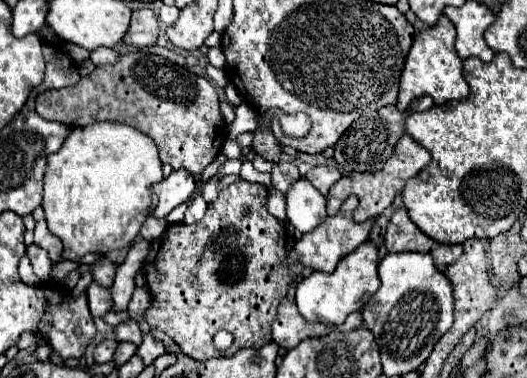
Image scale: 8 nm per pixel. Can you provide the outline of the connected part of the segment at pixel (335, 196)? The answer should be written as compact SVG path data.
M409 135L401 137L401 141L397 143L397 149L393 151L393 157L389 157L389 161L385 163L385 167L381 171L375 171L375 173L349 173L345 177L341 177L333 189L329 191L327 195L327 215L337 215L343 201L349 197L349 195L357 195L359 197L359 205L353 213L353 219L355 221L367 221L367 219L373 219L377 215L383 213L383 209L387 209L395 195L399 195L405 187L405 183L419 175L421 169L425 169L427 165L431 163L431 153L427 149L423 149L415 139L411 139Z

